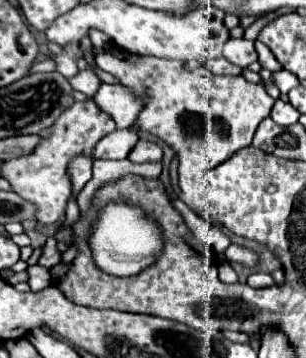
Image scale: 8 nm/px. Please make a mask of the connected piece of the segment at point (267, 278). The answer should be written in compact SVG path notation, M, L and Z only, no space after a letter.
M254 272L254 274L248 276L248 286L252 286L252 288L268 288L268 286L274 286L274 278L270 274Z

